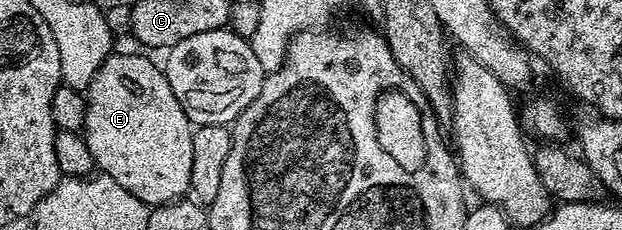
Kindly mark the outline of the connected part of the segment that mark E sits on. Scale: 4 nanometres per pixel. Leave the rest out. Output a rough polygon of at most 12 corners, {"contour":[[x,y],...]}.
{"contour":[[112,52],[81,133],[148,208],[190,191],[193,124],[160,67]]}

